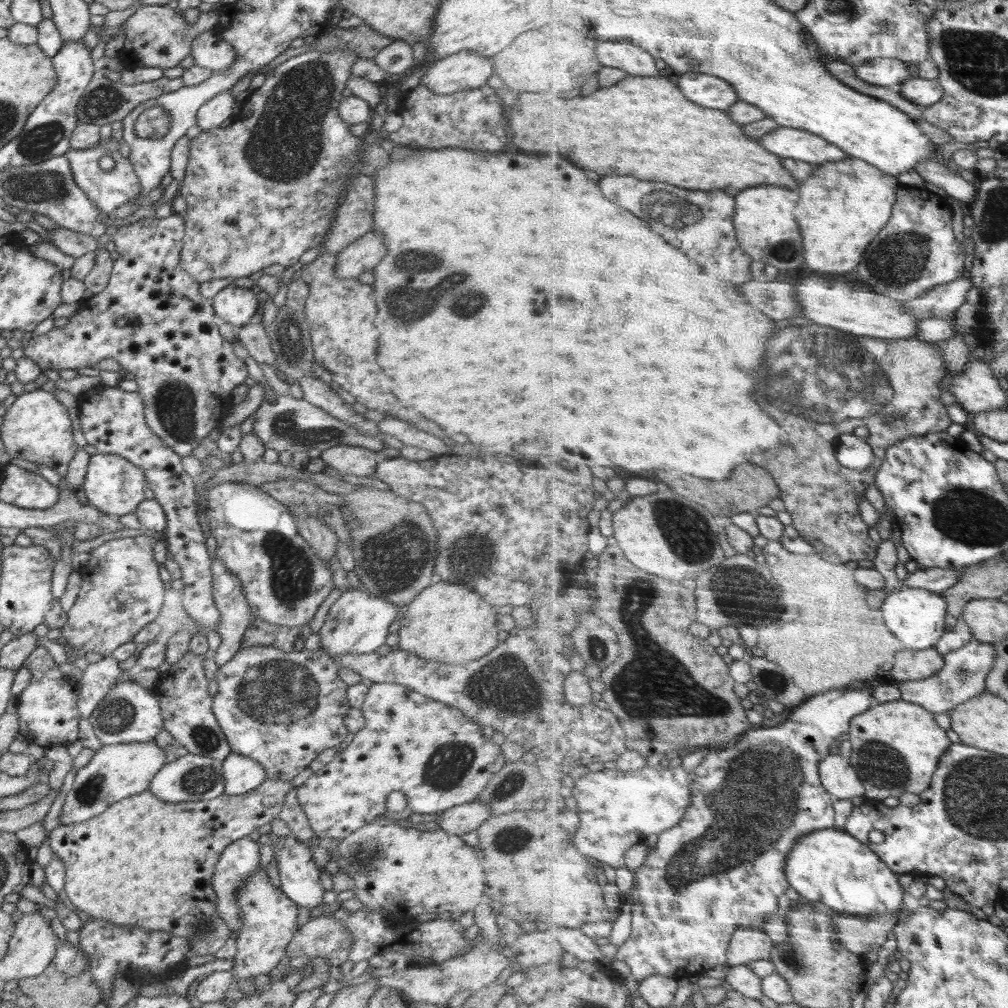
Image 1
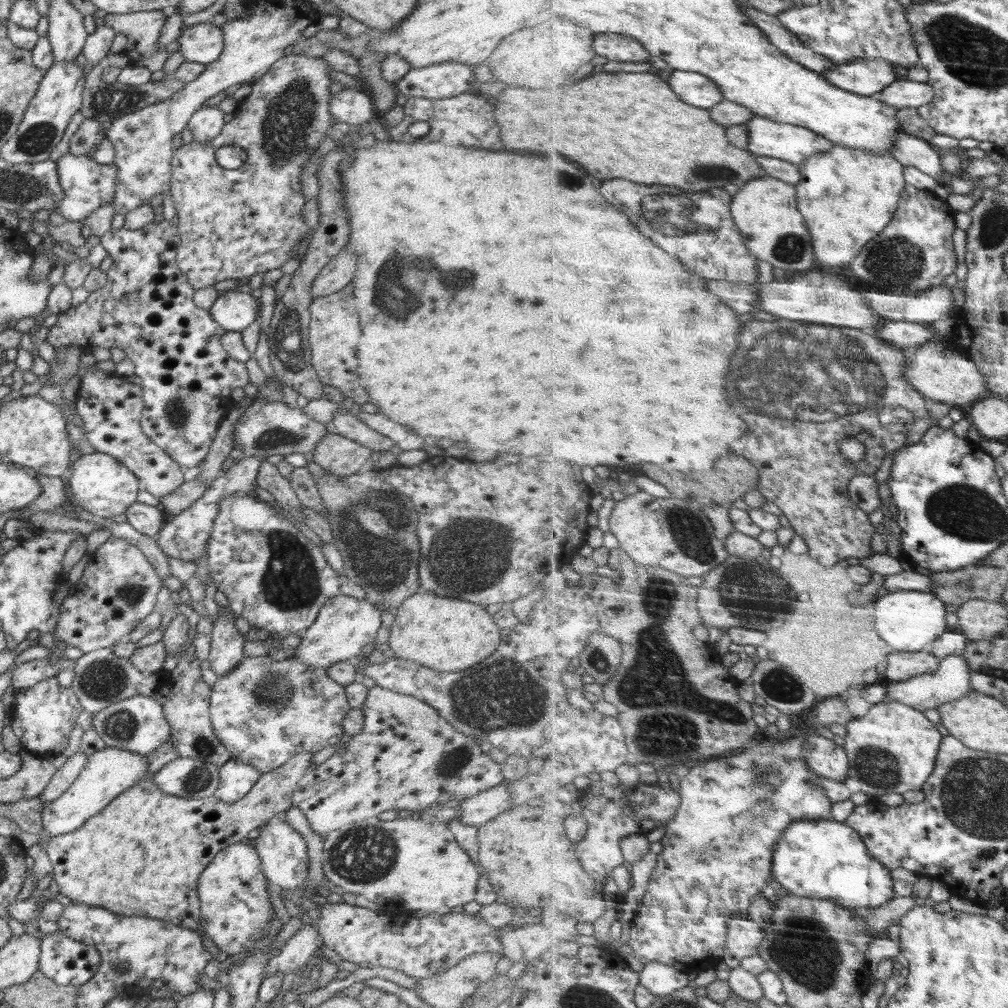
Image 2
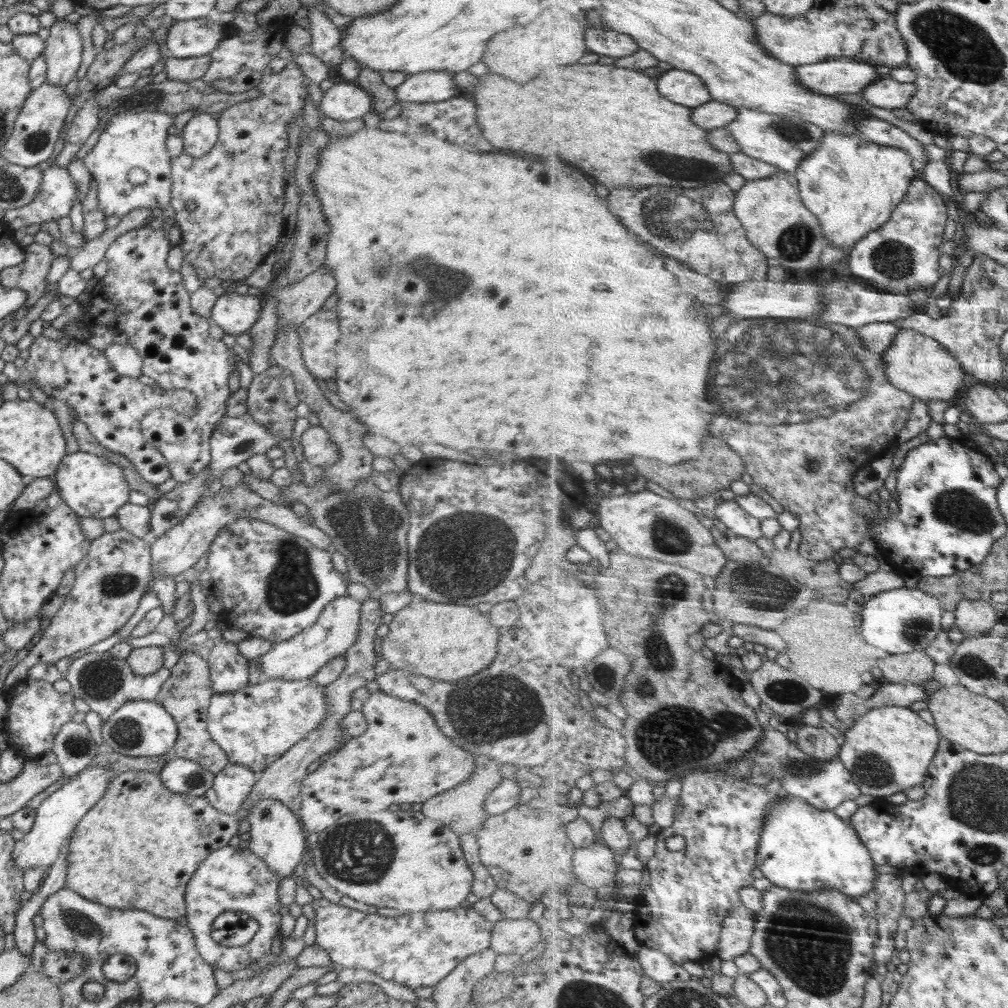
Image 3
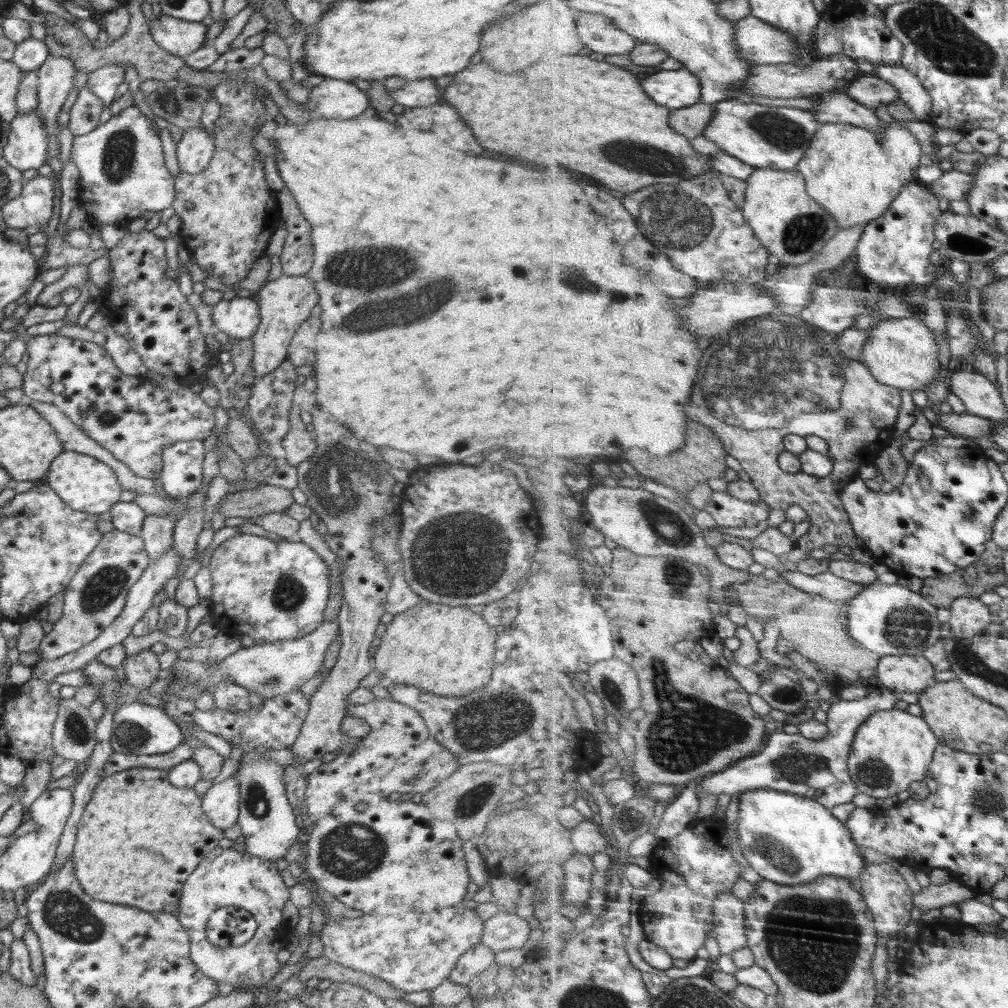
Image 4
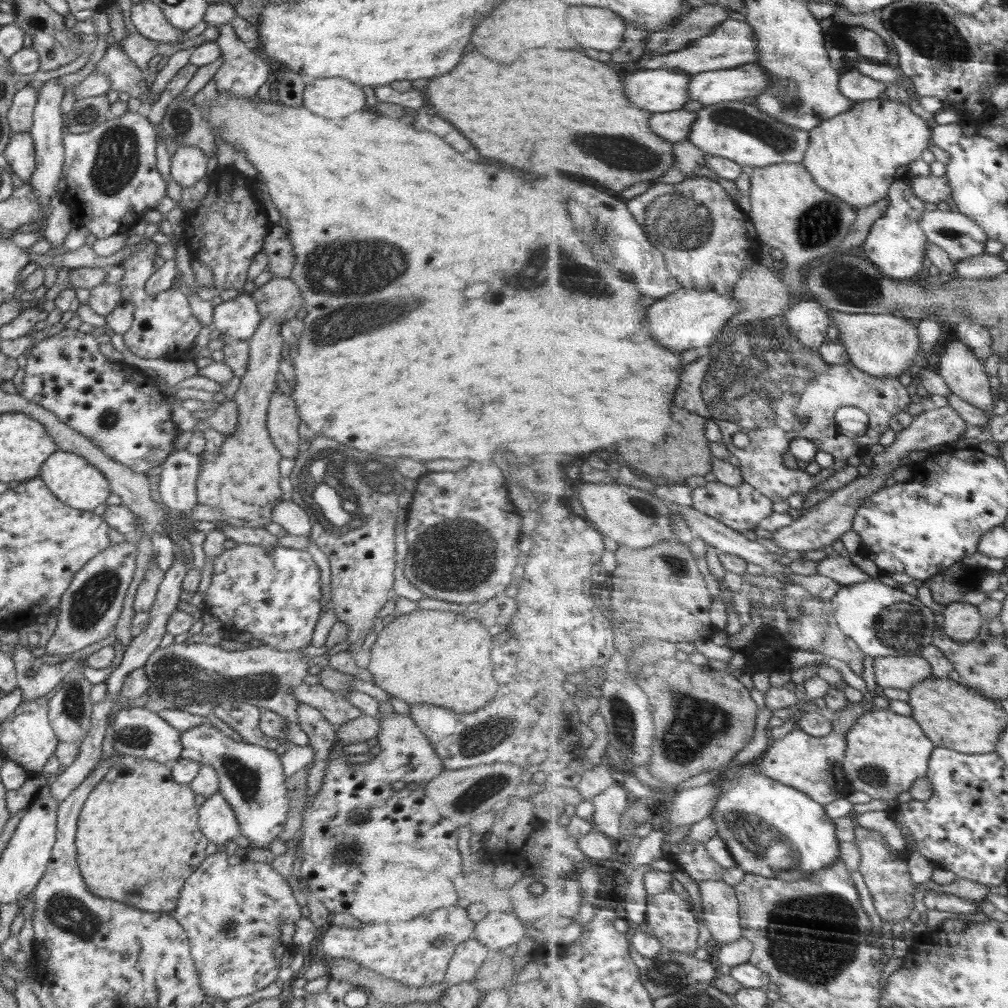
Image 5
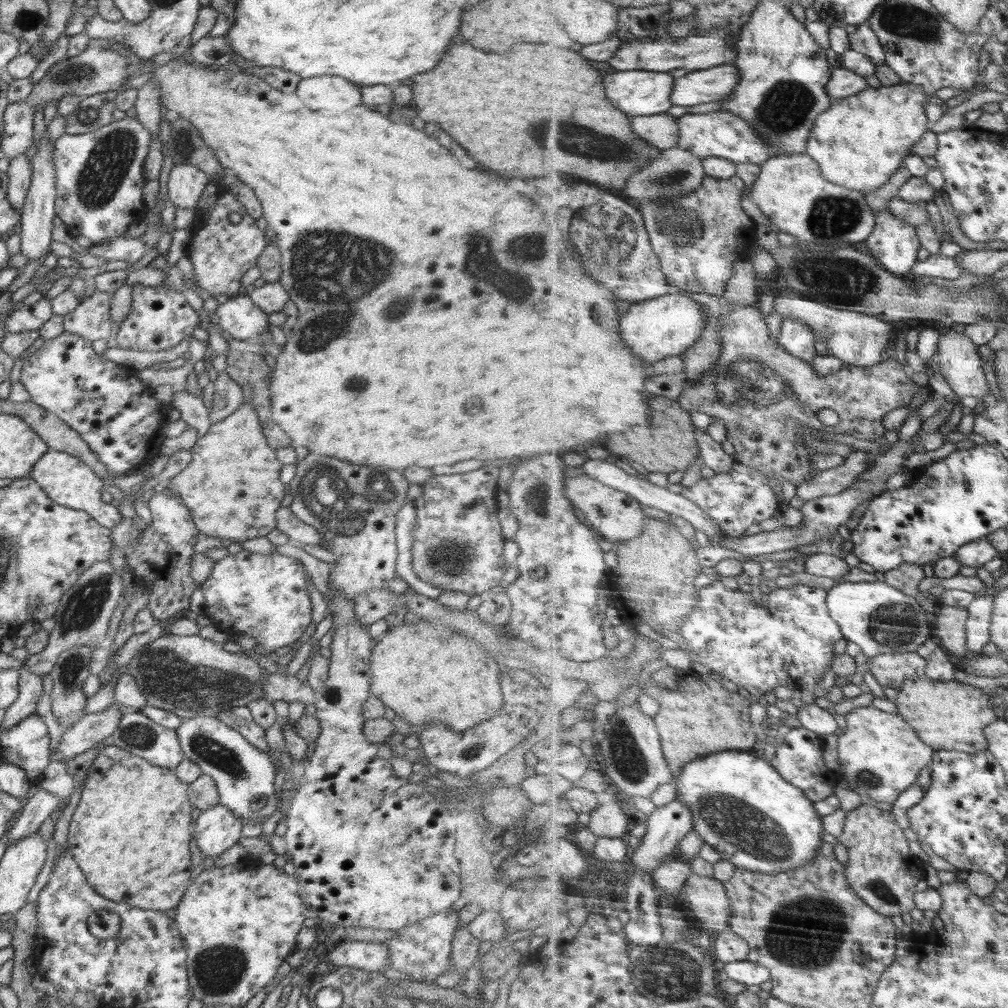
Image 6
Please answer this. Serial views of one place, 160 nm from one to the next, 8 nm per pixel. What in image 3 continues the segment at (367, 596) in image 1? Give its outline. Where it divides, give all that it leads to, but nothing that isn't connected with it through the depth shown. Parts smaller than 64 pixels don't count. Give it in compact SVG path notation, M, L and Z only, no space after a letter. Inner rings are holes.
M346 594L330 601L318 620L288 640L276 643L268 652L256 657L258 670L265 678L304 680L313 677L329 660L342 655L358 638L361 602Z

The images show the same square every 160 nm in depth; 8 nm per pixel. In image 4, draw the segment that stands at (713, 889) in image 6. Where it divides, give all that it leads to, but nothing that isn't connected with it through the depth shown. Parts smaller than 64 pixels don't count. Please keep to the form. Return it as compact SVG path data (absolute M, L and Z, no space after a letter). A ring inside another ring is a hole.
M723 892L718 895L718 902L716 902L715 938L719 943L722 953L732 954L741 948L749 946L746 918L745 900L740 900L734 892Z

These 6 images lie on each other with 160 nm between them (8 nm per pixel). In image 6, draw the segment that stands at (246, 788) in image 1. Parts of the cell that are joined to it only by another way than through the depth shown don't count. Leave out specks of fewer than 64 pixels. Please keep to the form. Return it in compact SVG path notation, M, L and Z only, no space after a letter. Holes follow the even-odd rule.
M218 804L202 811L192 825L192 832L200 852L208 858L216 859L239 843L242 822L226 806Z

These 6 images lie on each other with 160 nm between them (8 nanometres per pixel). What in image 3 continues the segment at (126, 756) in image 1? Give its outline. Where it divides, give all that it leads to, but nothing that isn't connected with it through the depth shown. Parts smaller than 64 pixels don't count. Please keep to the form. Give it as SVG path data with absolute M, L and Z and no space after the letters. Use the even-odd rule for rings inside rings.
M94 766L85 769L72 778L68 784L64 784L54 794L48 796L38 808L33 811L31 830L24 833L24 838L15 842L12 858L14 864L23 873L29 868L46 868L56 860L61 849L69 844L75 828L82 822L82 817L88 810L92 810L98 804L98 800L104 796L106 788L110 786L106 768Z

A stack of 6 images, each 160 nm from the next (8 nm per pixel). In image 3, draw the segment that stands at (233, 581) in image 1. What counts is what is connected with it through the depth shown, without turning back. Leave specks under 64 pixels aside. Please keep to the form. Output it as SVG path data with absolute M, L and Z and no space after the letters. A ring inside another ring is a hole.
M224 639L218 641L206 659L214 693L238 692L249 683L249 660L240 654L236 643Z

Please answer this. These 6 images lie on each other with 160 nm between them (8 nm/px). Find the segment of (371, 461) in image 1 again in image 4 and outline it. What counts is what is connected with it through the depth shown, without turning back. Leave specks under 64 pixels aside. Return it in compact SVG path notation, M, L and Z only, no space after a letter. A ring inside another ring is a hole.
M292 405L290 412L290 431L281 440L281 446L286 452L286 460L290 465L309 462L313 458L317 444L315 433L306 429L306 424L301 420L300 406Z

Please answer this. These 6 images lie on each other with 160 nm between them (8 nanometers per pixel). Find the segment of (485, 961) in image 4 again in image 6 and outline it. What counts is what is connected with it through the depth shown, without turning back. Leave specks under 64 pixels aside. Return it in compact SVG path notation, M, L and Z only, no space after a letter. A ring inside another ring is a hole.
M458 927L451 942L450 958L453 968L444 972L434 982L442 987L458 987L466 970L480 958L480 943L480 940L470 934L467 927Z

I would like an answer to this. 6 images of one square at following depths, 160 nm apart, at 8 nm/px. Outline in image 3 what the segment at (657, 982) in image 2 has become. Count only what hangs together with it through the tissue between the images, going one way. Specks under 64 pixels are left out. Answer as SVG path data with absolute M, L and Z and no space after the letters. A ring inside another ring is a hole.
M642 946L637 955L642 962L645 974L658 982L664 984L665 982L686 982L694 978L682 964L677 963L665 952Z

